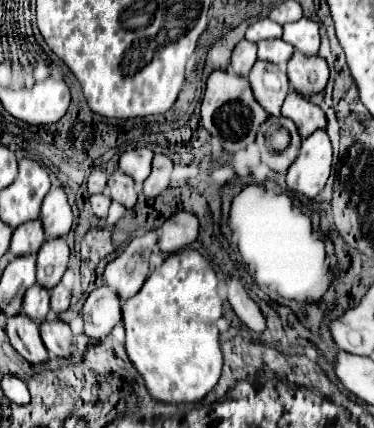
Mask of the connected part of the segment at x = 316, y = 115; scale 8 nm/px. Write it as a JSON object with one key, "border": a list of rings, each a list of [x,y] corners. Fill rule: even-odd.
{"border":[[[295,90],[287,94],[281,114],[295,122],[301,138],[307,138],[317,128],[325,128],[325,112]]]}

